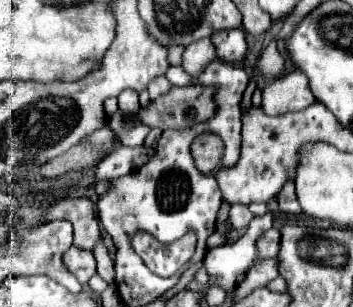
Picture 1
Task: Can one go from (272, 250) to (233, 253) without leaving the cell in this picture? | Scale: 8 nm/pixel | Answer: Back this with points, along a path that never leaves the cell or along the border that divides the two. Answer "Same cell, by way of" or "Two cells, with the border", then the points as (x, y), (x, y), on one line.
Two cells, with the border (258, 260), (258, 238), (260, 238), (260, 236), (262, 236), (262, 234), (266, 232), (266, 230), (269, 230), (272, 227)

